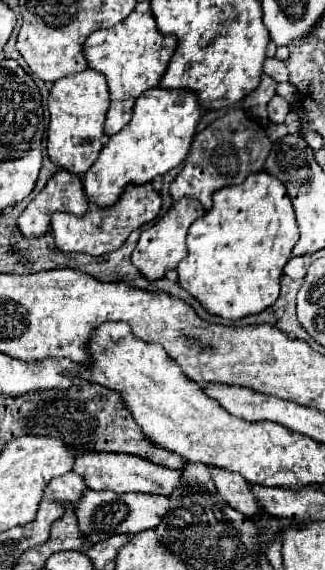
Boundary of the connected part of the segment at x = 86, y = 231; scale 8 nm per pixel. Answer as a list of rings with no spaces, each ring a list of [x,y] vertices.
[[[150,182],[128,184],[128,188],[122,192],[120,198],[122,200],[118,200],[116,204],[112,204],[108,208],[88,210],[84,216],[54,212],[52,214],[52,234],[54,234],[56,246],[62,252],[82,252],[82,254],[90,254],[90,256],[102,256],[102,254],[114,252],[124,244],[124,240],[128,238],[128,234],[132,230],[136,230],[138,226],[142,226],[146,222],[152,222],[158,216],[160,206],[162,206],[162,198],[152,188]]]

